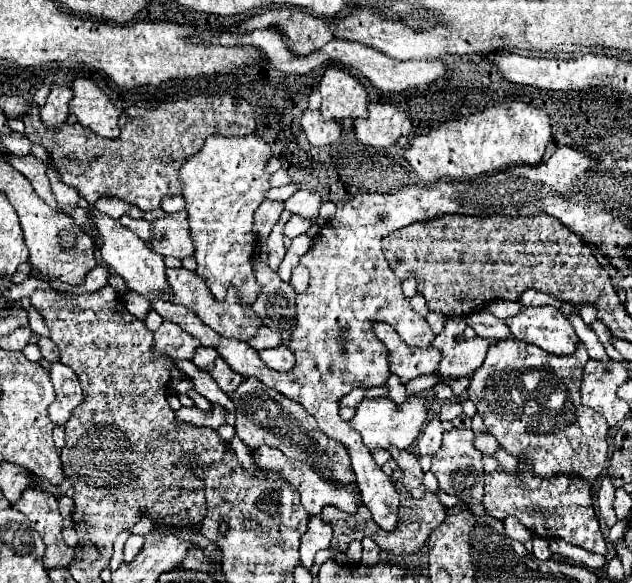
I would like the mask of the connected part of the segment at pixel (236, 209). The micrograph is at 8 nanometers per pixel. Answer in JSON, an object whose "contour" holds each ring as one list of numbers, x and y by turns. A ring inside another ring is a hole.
{"contour":[[254,133,246,137,214,135,208,137,202,151,192,155,178,171,196,249,196,275,206,281,210,293,218,301,226,297,228,287,238,289,242,305,252,305,262,293,252,269,252,259,258,253,258,239,252,233,252,223,256,209,266,201,270,191,268,173,264,171,270,157,270,145]]}

